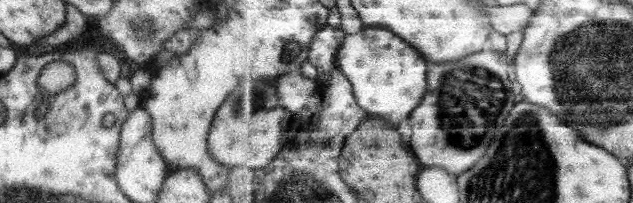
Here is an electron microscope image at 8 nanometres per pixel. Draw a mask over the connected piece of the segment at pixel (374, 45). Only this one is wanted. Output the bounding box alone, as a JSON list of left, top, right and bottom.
[338,27,429,124]

